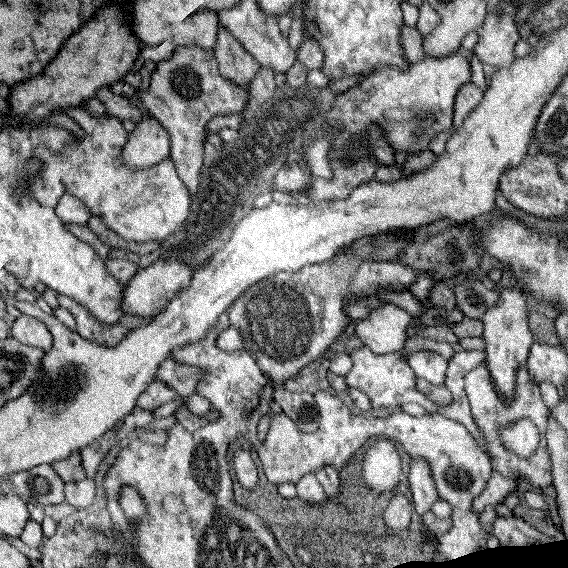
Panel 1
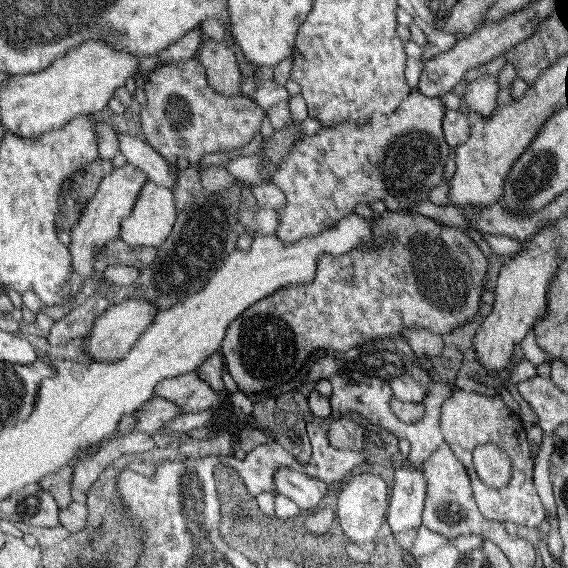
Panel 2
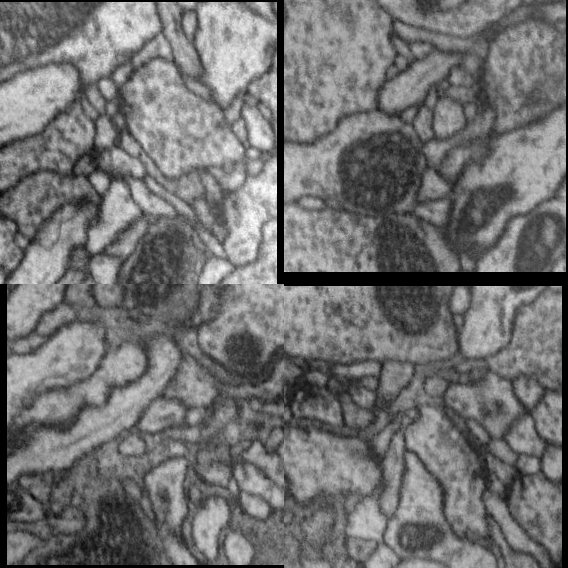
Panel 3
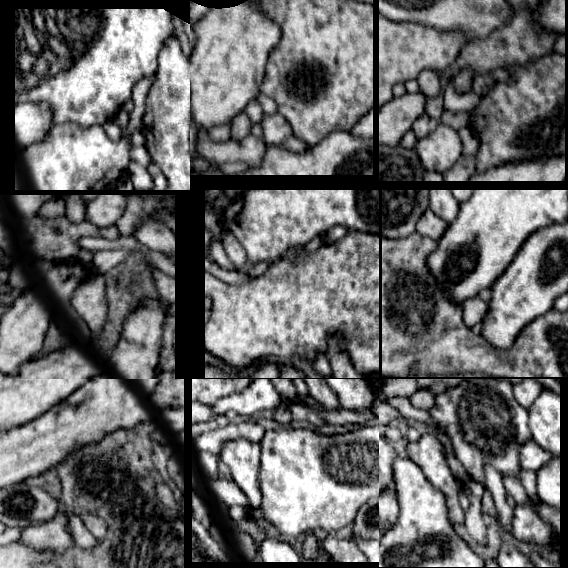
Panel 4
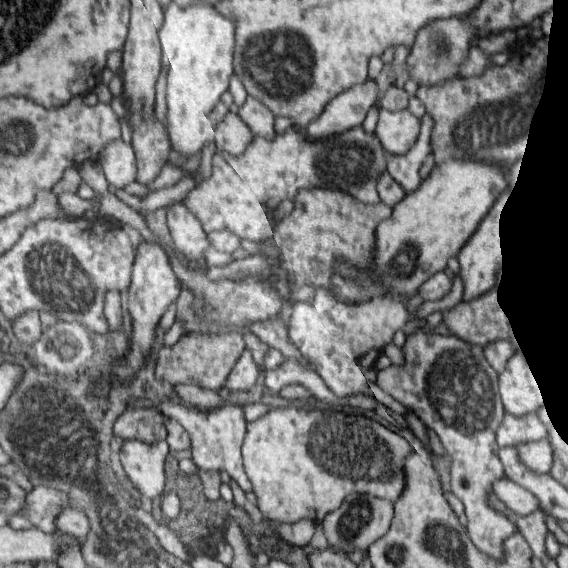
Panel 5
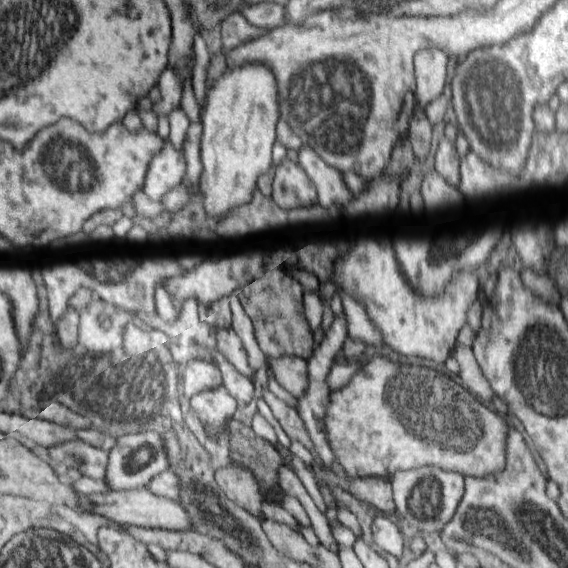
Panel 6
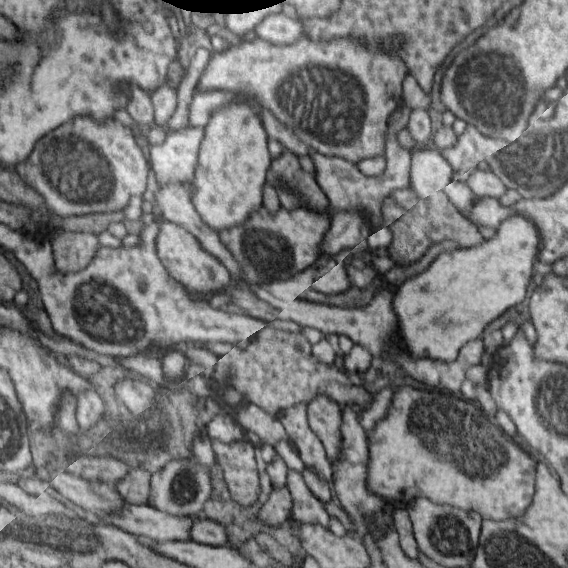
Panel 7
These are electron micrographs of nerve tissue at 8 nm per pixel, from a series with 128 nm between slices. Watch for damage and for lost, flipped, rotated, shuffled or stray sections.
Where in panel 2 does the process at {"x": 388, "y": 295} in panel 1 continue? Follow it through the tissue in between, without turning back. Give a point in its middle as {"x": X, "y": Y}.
{"x": 429, "y": 346}

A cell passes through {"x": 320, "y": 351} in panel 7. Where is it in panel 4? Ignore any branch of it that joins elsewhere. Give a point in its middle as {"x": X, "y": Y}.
{"x": 260, "y": 396}

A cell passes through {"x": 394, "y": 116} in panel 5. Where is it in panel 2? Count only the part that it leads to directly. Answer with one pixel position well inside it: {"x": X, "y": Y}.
{"x": 482, "y": 96}

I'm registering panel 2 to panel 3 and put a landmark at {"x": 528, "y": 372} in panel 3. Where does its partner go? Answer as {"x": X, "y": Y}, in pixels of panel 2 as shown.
{"x": 565, "y": 348}

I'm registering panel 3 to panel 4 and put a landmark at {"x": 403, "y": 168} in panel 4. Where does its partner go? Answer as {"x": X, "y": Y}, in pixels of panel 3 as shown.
{"x": 401, "y": 150}

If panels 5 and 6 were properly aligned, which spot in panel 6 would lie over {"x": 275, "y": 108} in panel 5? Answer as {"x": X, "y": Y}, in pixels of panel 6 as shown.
{"x": 329, "y": 160}

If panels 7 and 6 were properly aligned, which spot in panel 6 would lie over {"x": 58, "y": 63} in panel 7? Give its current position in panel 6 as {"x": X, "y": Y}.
{"x": 60, "y": 44}

